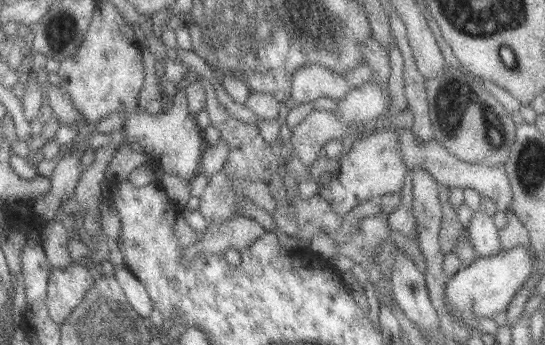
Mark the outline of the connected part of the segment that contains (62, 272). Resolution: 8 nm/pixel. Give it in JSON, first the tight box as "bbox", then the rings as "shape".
{"bbox":[45,263,93,326],"shape":[[[72,263],[67,268],[50,268],[45,298],[49,319],[57,326],[63,325],[93,284],[87,266],[79,263]]]}

